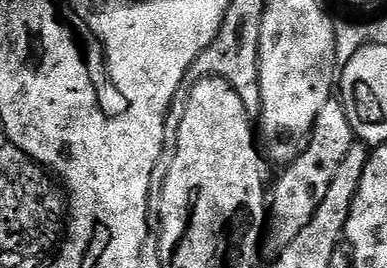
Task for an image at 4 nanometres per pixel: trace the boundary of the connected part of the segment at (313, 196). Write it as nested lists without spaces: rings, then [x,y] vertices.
[[[332,100],[320,108],[320,116],[316,116],[310,137],[300,156],[285,167],[286,170],[272,186],[272,197],[268,202],[268,221],[264,227],[264,246],[273,252],[281,252],[288,248],[305,225],[312,220],[316,208],[320,208],[320,200],[328,193],[328,184],[332,184],[334,173],[340,169],[344,156],[348,156],[348,148],[356,144],[354,133],[348,124],[348,118],[342,108],[341,101]]]

